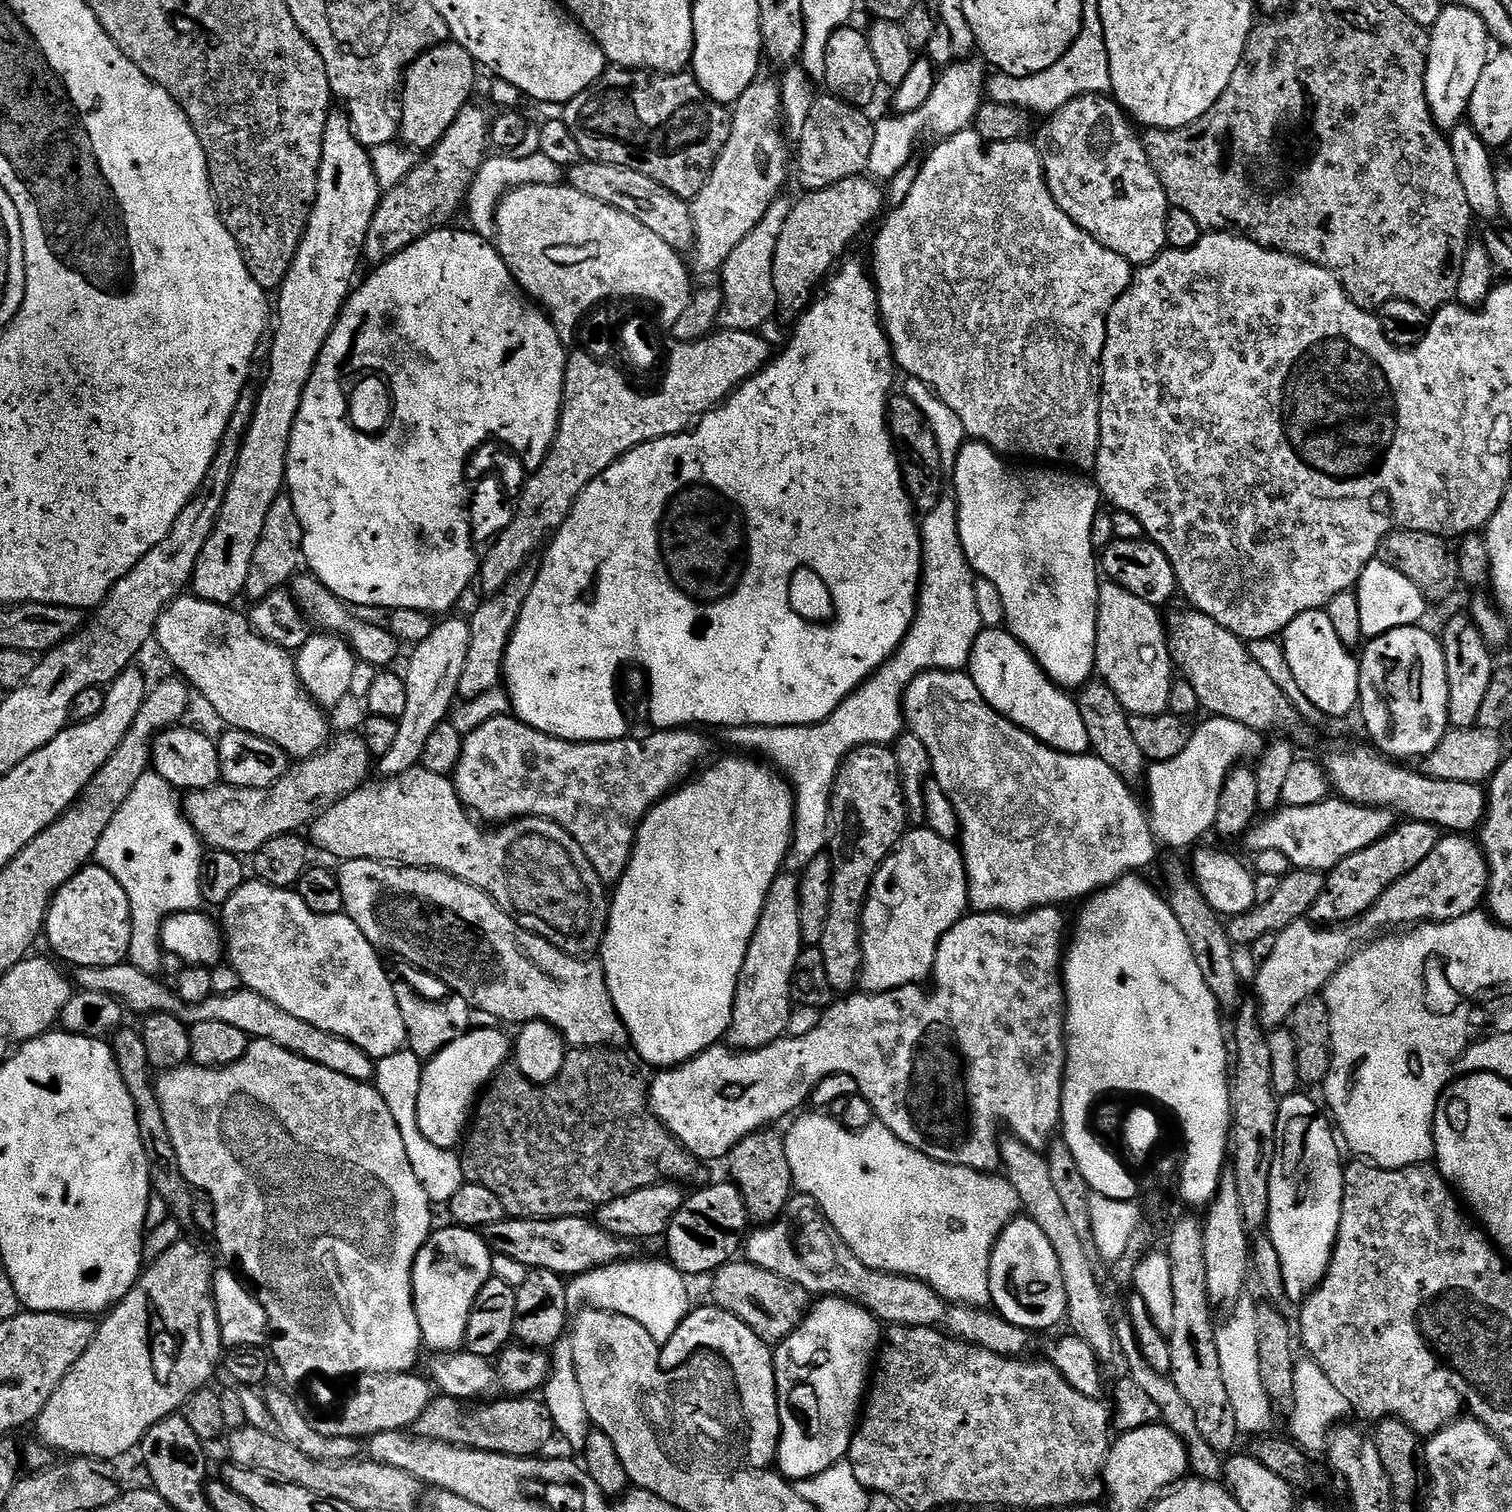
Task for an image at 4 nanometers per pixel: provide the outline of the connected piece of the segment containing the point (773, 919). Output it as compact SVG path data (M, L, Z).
M781 874L770 886L754 938L748 947L744 965L734 994L732 1021L726 1040L733 1049L755 1050L765 1048L781 1039L788 1031L788 1020L794 1016L792 975L802 951L798 902L800 882L795 875Z

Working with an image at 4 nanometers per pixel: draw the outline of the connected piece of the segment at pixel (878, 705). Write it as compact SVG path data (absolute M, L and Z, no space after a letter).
M877 671L874 678L860 685L855 692L850 693L842 703L821 724L809 724L807 728L761 728L759 755L779 775L792 785L792 795L796 802L796 817L792 819L792 845L788 847L788 856L784 860L784 868L789 873L800 874L814 858L818 858L828 847L828 811L832 808L832 784L840 769L844 757L856 748L867 744L891 745L892 739L901 731L905 731L904 710L901 696L906 687L899 672Z

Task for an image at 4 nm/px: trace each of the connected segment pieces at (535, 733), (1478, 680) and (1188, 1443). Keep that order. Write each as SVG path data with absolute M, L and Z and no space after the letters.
M515 715L496 716L464 736L462 758L458 762L454 773L456 793L469 813L475 814L481 821L489 820L492 823L489 825L492 826L499 826L505 822L514 820L523 820L526 816L543 816L545 820L553 820L555 824L563 824L565 830L574 838L574 842L580 844L580 849L586 854L588 861L592 863L592 870L598 874L598 878L602 883L605 886L615 886L620 883L620 879L624 877L624 871L628 869L628 863L632 861L632 848L636 845L636 832L639 830L640 824L644 821L644 815L657 802L669 795L677 785L687 781L693 775L692 767L703 758L704 740L696 732L699 731L656 730L651 733L653 736L648 736L645 740L625 738L622 740L603 740L597 744L576 744L572 740L559 740L556 736L542 734L538 730L534 730L516 719Z
M1456 616L1444 628L1444 676L1448 679L1447 718L1452 728L1477 727L1478 710L1482 708L1482 698L1490 688L1490 678L1494 671L1489 645L1471 619Z
M1121 1318L1115 1321L1114 1331L1116 1333L1116 1348L1124 1355L1124 1360L1128 1363L1127 1375L1138 1384L1145 1394L1158 1406L1160 1411L1159 1423L1170 1429L1183 1443L1188 1451L1188 1466L1193 1477L1209 1482L1216 1482L1224 1475L1225 1461L1221 1453L1215 1452L1212 1447L1198 1434L1198 1426L1194 1426L1194 1414L1190 1414L1190 1406L1186 1406L1186 1401L1182 1398L1182 1393L1174 1387L1171 1379L1167 1375L1155 1372L1150 1366L1146 1366L1146 1360L1138 1350L1138 1340L1136 1332L1132 1329L1132 1321Z

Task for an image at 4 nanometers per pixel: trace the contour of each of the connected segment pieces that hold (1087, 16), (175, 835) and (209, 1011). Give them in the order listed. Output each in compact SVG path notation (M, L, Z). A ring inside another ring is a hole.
M1092 6L1085 11L1078 38L1066 50L1066 54L1062 54L1062 58L1058 58L1058 62L1054 62L1054 66L1033 76L1018 76L1009 79L1007 83L1007 103L1025 110L1028 114L1034 114L1034 112L1051 114L1064 106L1066 102L1079 96L1098 96L1111 93L1110 66L1108 65L1099 7Z
M149 770L138 778L134 790L122 802L122 806L114 814L110 826L102 834L96 847L95 863L104 868L114 878L118 878L118 886L126 890L126 898L130 902L132 915L132 937L128 960L143 972L152 974L157 970L162 957L160 947L160 931L169 918L179 912L194 912L201 907L204 895L200 889L200 866L206 855L205 845L196 831L190 826L188 817L184 815L178 800L175 800L174 789L154 770Z
M162 982L157 988L150 988L148 992L154 994L126 994L130 1002L124 1007L129 1013L144 1012L143 1014L163 1014L176 1016L183 1024L193 1025L198 1022L226 1022L237 1030L242 1030L252 1040L274 1042L274 1046L282 1046L282 1050L290 1050L310 1062L318 1062L326 1066L326 1070L334 1070L338 1074L346 1074L346 1078L354 1078L365 1082L371 1081L374 1076L374 1061L358 1046L349 1040L332 1036L329 1032L318 1030L318 1026L310 1026L310 1022L302 1022L294 1018L294 1014L286 1014L282 1006L274 1006L270 998L262 998L262 994L239 990L228 992L225 996L214 994L206 998L206 1002L197 1004L183 1004L176 997L175 991L167 983ZM166 990L166 994L162 992Z

